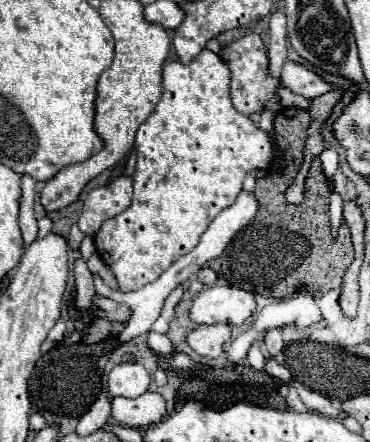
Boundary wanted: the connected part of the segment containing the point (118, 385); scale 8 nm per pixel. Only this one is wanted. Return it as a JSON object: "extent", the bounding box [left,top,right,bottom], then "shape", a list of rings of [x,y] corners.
{"extent":[108,362,150,398],"shape":[[[120,362],[108,374],[108,390],[114,398],[142,396],[148,390],[148,386],[150,386],[150,376],[146,368],[138,362]]]}

